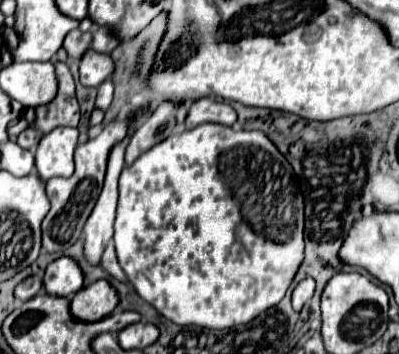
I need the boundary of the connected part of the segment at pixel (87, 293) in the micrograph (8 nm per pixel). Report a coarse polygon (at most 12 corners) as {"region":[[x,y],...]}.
{"region":[[102,279],[80,289],[70,309],[82,321],[108,317],[120,303]]}

